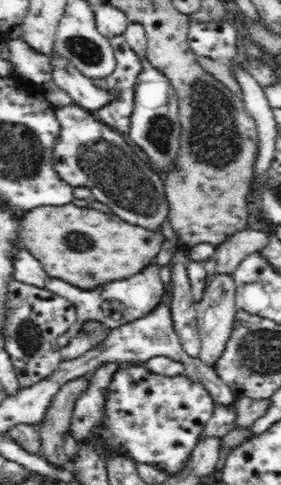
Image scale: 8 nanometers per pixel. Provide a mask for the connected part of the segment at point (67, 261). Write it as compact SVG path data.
M74 204L29 209L18 218L16 238L42 264L50 277L84 289L142 271L166 240L159 231L134 225L114 213L106 214Z

